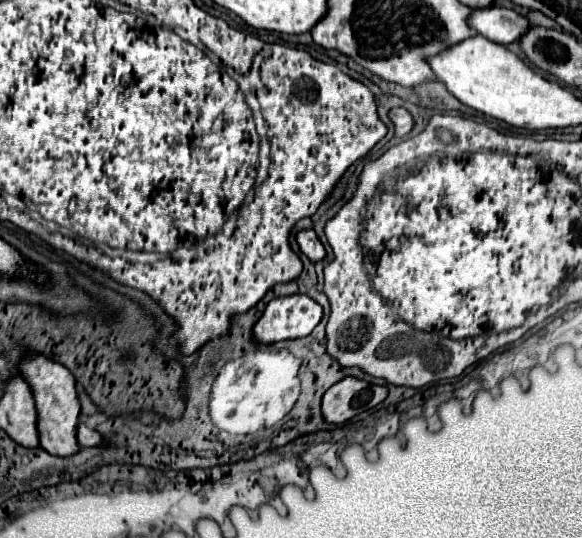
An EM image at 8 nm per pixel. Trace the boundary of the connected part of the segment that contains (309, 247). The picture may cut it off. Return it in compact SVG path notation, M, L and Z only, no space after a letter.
M302 230L302 232L298 232L298 234L296 234L296 242L298 242L300 250L302 250L312 262L318 262L318 260L322 260L322 258L326 256L324 246L320 244L318 236L314 234L314 230Z

